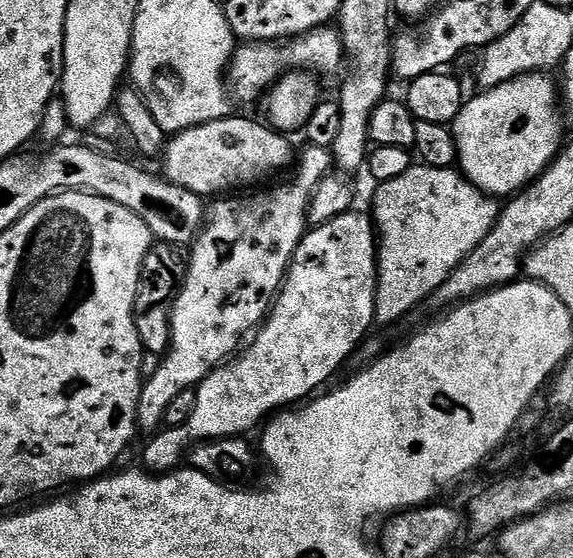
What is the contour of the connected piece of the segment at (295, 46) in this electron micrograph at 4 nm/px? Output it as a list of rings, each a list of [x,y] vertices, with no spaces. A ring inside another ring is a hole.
[[[334,27],[313,29],[288,41],[251,41],[235,48],[226,69],[226,88],[233,100],[242,105],[254,105],[267,96],[270,86],[275,85],[285,73],[309,71],[325,79],[344,69],[342,35]]]

